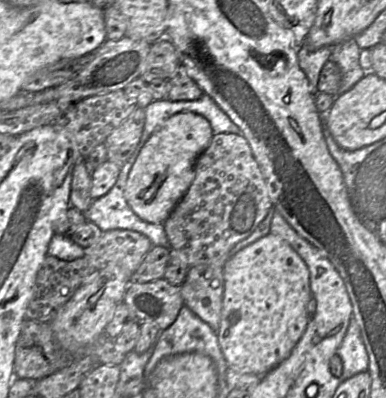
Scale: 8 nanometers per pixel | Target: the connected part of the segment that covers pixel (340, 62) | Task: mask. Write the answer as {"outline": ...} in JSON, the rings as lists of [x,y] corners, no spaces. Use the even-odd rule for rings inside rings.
{"outline":[[[354,38],[331,47],[332,52],[329,60],[334,61],[340,68],[341,84],[339,94],[343,94],[359,82],[367,74],[367,71],[360,66],[361,49]]]}

